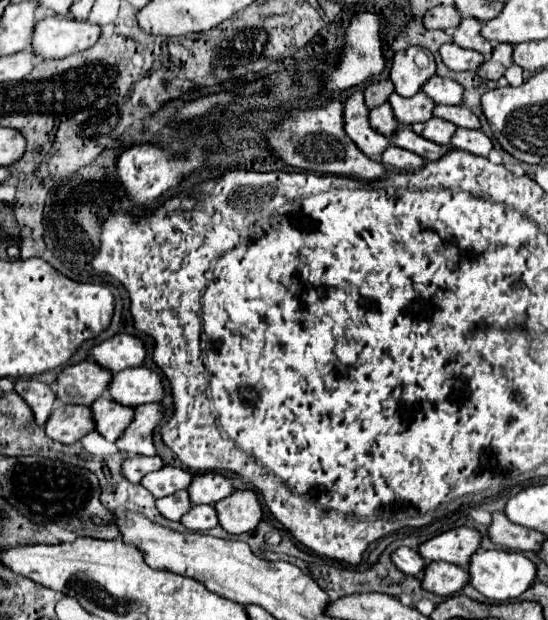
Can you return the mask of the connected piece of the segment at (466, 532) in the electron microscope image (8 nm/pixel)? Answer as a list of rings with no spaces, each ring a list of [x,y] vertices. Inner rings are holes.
[[[459,526],[429,538],[417,548],[417,552],[427,562],[445,560],[457,566],[469,566],[469,558],[479,548],[479,542],[481,542],[481,534],[477,530]]]

